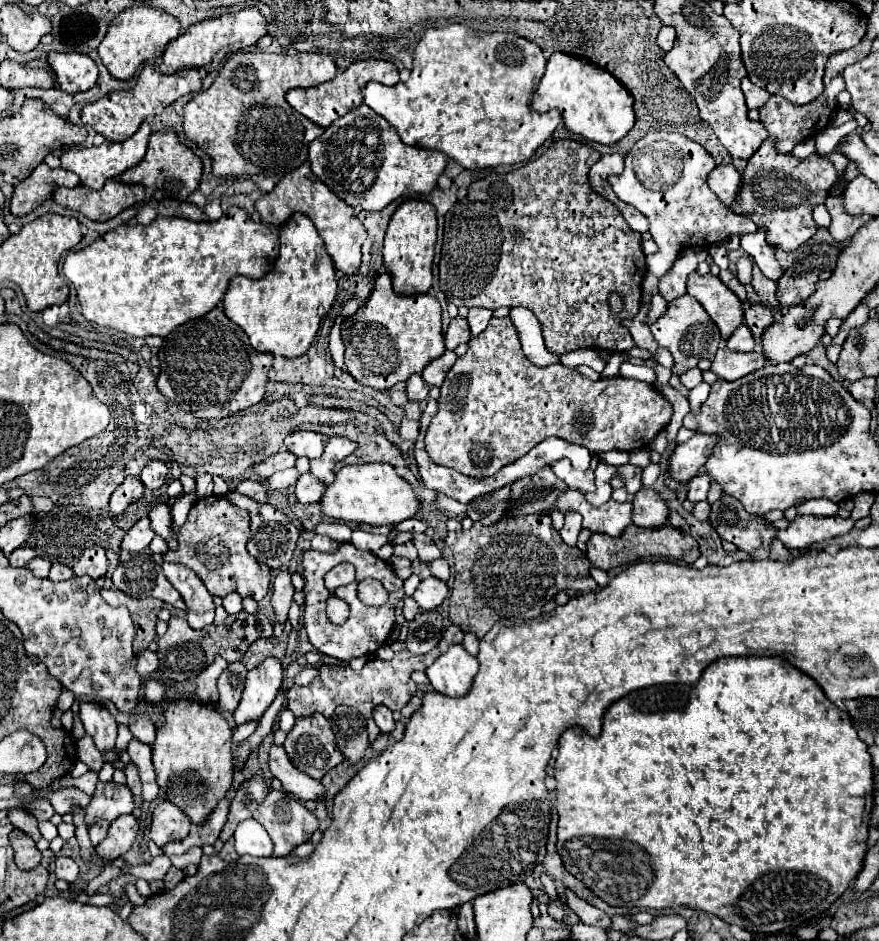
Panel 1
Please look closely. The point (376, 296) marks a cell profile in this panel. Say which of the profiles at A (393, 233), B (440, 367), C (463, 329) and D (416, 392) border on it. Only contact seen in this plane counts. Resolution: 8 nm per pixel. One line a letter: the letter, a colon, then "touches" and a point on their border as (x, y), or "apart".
A: touches (397, 292)
B: touches (431, 360)
C: touches (443, 342)
D: touches (412, 375)

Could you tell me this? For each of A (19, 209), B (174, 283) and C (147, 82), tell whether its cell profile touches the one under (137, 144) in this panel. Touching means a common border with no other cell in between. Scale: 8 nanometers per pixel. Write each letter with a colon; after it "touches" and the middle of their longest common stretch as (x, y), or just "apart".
A: touches (73, 172)
B: apart
C: touches (129, 136)

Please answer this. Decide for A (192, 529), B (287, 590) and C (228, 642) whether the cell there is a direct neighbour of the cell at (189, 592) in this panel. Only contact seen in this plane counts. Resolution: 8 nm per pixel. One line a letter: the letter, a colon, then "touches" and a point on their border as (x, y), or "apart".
A: touches (194, 572)
B: apart
C: touches (197, 628)

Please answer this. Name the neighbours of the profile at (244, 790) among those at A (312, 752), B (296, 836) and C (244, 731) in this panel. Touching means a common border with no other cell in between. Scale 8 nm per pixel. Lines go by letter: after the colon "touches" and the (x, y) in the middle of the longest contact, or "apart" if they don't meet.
A: apart
B: touches (260, 803)
C: apart

